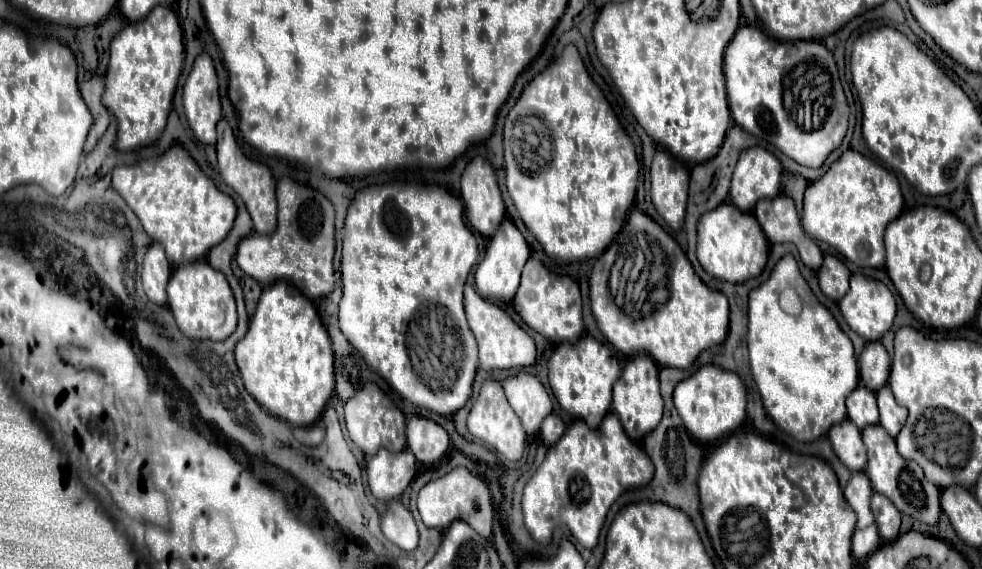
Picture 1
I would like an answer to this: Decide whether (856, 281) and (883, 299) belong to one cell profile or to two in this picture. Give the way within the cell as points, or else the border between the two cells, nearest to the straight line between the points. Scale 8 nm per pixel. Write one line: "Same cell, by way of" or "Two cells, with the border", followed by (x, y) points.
Same cell, by way of (870, 303)

